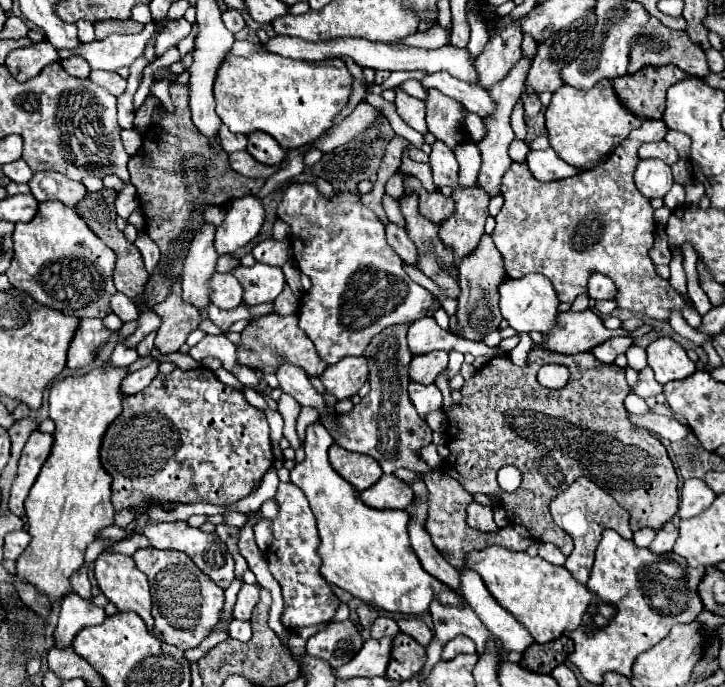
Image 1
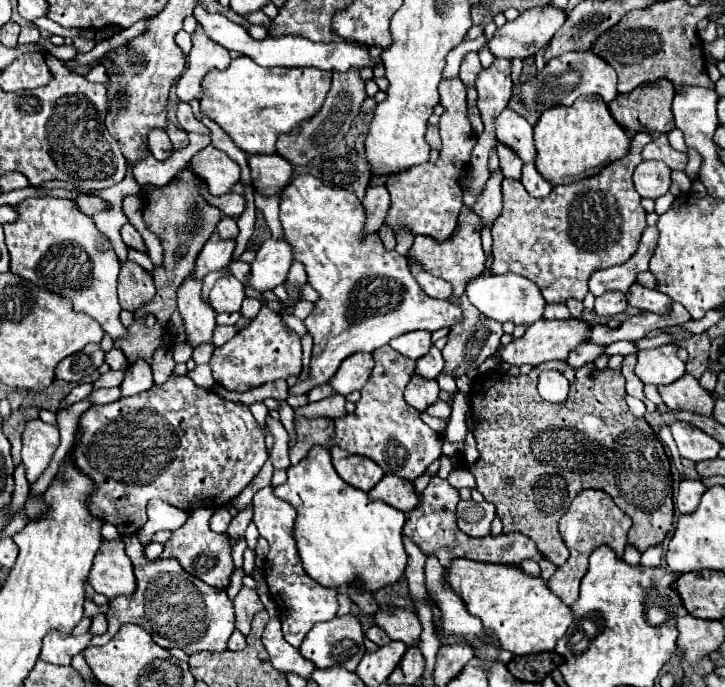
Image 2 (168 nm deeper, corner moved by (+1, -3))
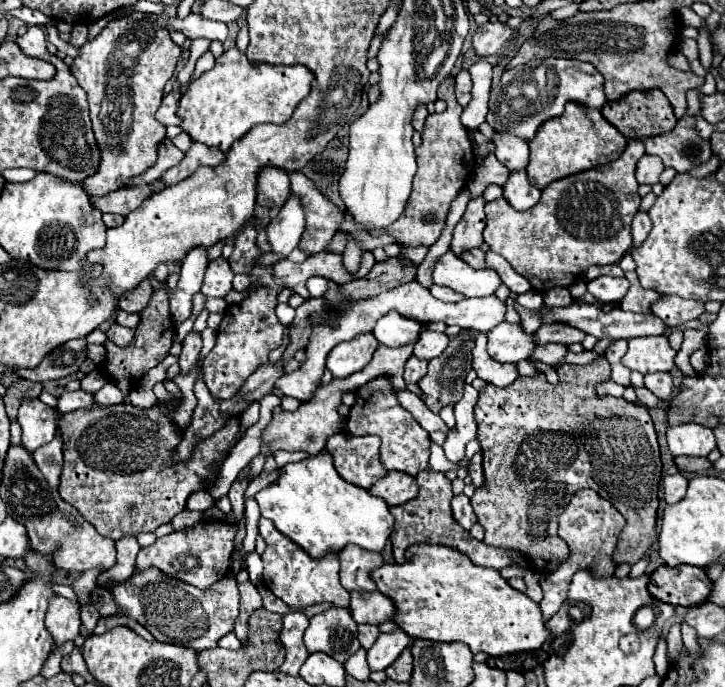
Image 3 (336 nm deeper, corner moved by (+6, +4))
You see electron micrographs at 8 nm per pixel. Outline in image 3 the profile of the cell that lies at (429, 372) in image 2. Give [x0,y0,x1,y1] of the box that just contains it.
[414,330,450,360]

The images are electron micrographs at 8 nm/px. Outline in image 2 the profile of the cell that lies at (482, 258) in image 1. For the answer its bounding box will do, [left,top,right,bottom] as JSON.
[443,293,503,377]

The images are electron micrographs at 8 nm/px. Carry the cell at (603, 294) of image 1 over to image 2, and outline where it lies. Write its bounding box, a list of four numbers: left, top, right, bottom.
[589,227,659,297]

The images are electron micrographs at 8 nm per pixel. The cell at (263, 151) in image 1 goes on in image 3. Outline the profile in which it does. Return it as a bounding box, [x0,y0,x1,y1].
[258,168,290,210]

